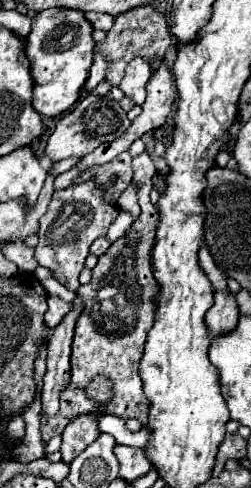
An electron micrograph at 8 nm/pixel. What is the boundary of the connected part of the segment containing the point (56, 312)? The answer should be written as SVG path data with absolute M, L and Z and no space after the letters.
M48 295L48 311L46 311L46 315L44 315L44 323L46 323L50 329L54 329L54 327L60 323L60 319L64 319L64 315L68 313L68 307L70 307L70 303L62 301L62 299L56 297L56 295Z

